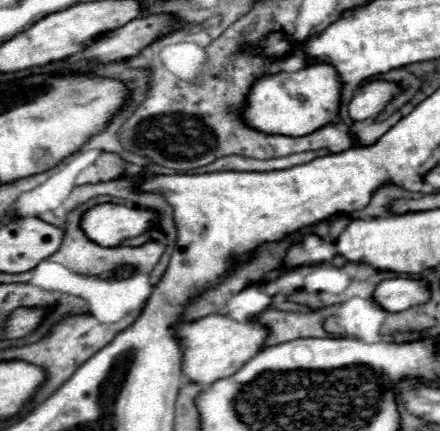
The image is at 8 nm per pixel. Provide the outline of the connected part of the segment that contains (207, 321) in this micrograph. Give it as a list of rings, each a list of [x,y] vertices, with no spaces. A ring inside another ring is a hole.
[[[212,314],[178,326],[176,336],[184,346],[184,364],[182,364],[184,376],[202,386],[208,386],[240,370],[264,346],[264,338],[268,338],[268,330],[264,330],[264,324],[256,320],[238,322],[230,316]]]

